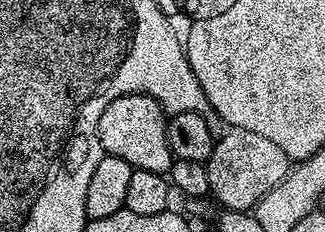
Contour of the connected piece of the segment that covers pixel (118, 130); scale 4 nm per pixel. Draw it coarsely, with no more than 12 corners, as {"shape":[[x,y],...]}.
{"shape":[[132,93],[107,103],[97,134],[108,156],[168,174],[167,109]]}

